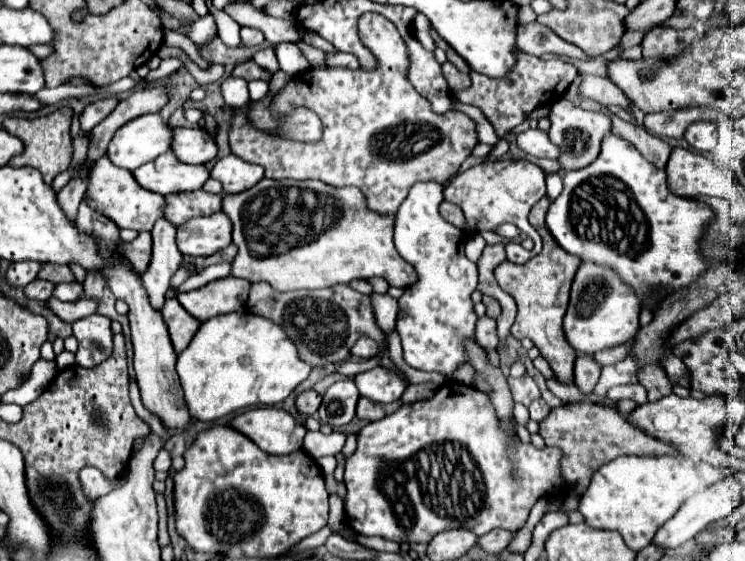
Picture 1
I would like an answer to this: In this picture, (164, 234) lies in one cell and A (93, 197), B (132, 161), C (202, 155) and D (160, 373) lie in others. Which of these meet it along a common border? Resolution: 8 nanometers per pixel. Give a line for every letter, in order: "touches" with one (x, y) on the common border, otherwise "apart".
A: touches (154, 224)
B: apart
C: apart
D: touches (147, 296)

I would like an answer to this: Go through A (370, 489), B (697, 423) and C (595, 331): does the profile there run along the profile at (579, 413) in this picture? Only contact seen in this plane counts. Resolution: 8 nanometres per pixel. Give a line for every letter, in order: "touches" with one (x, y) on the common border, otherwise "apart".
A: touches (560, 463)
B: touches (645, 431)
C: apart

